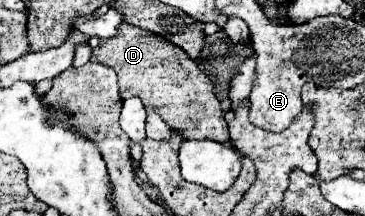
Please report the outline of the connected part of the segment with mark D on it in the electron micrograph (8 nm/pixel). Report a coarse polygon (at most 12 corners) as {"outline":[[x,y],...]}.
{"outline":[[124,22],[94,48],[122,98],[184,138],[230,144],[212,78]]}

